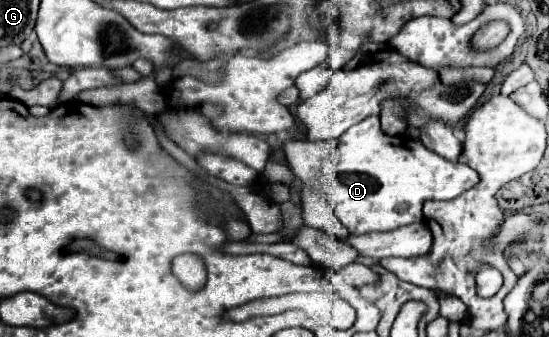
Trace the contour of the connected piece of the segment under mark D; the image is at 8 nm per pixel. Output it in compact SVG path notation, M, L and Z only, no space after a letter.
M368 117L350 127L337 142L334 155L322 163L320 175L330 179L336 217L350 235L392 231L420 221L426 199L452 199L478 183L478 173L466 163L438 157L418 139L382 133L378 117Z

